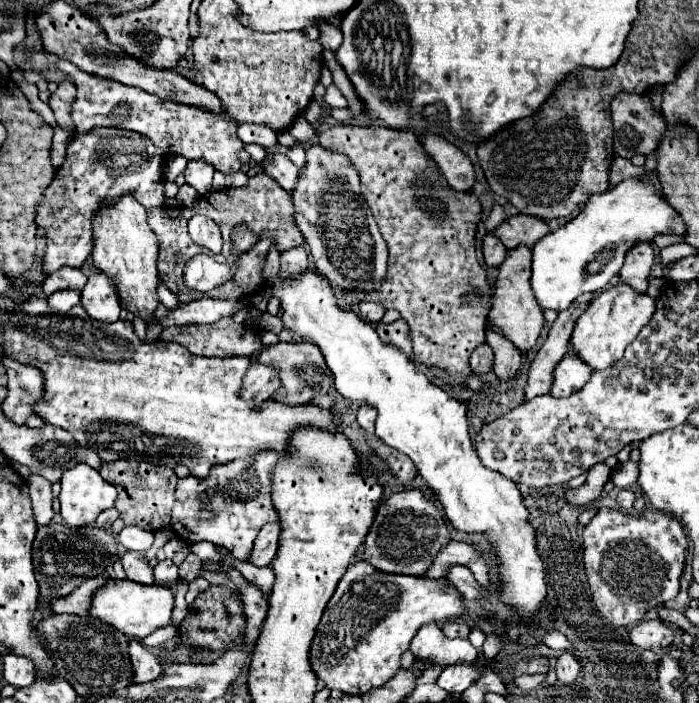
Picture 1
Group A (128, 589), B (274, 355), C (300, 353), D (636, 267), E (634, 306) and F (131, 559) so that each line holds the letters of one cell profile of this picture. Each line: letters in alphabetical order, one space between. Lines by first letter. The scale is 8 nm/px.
A
B C
D
E
F

